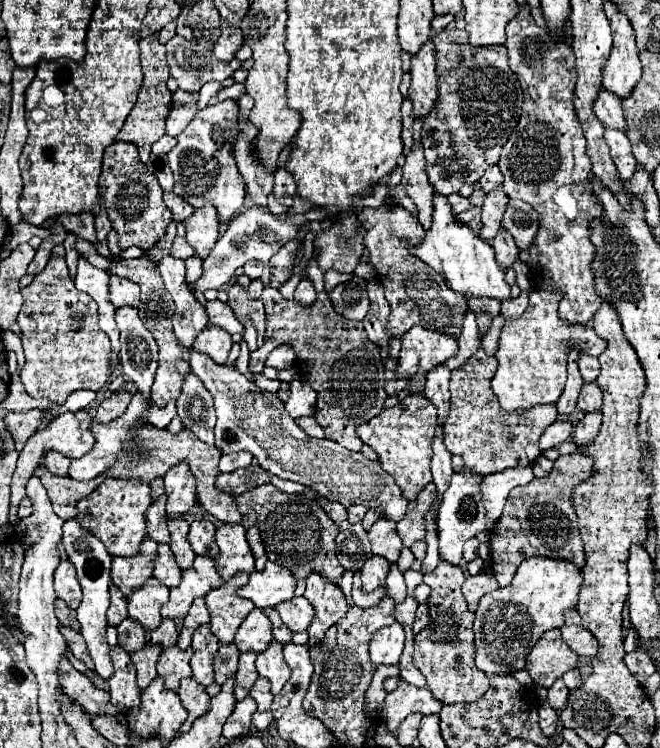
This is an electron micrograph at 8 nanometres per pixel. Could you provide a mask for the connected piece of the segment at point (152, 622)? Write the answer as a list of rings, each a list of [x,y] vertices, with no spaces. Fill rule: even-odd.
[[[150,578],[140,590],[128,598],[128,614],[132,620],[142,624],[146,632],[156,630],[162,622],[160,608],[168,602],[168,588],[162,586],[156,578]]]

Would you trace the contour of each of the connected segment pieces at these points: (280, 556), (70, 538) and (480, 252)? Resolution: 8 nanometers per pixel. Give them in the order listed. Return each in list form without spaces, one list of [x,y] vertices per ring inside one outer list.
[[[266,484],[240,494],[236,502],[238,510],[244,516],[242,526],[250,528],[250,524],[258,524],[258,528],[262,530],[268,560],[286,566],[296,580],[306,580],[312,572],[316,572],[328,582],[338,584],[344,574],[344,568],[336,558],[334,544],[334,538],[338,536],[338,526],[314,500],[306,500],[300,494],[286,494],[272,484]]]
[[[66,520],[64,522],[64,548],[68,554],[68,560],[76,566],[78,570],[78,580],[82,586],[82,602],[78,606],[78,622],[80,622],[80,634],[86,640],[88,652],[96,664],[96,672],[102,678],[108,678],[112,674],[112,662],[110,662],[110,648],[106,644],[106,610],[110,606],[110,594],[108,594],[108,586],[110,586],[110,562],[112,556],[106,552],[106,548],[102,546],[102,542],[98,538],[94,538],[94,534],[82,530],[78,526],[76,520]]]
[[[434,192],[432,226],[426,230],[424,238],[412,250],[412,254],[416,254],[422,262],[440,272],[446,284],[460,294],[492,296],[500,300],[510,298],[510,284],[504,280],[504,270],[494,258],[494,248],[486,240],[482,240],[468,224],[456,220],[448,196]]]

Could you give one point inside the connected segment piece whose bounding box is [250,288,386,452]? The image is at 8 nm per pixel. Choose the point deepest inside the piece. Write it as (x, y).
(348, 375)

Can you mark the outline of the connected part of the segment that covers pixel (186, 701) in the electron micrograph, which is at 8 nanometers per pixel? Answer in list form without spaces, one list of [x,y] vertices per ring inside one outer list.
[[[184,678],[182,680],[182,684],[178,688],[178,696],[182,700],[182,706],[188,710],[188,718],[180,726],[180,732],[188,732],[192,722],[200,714],[206,714],[206,708],[210,706],[210,696],[206,694],[204,686],[198,684],[194,678]]]

